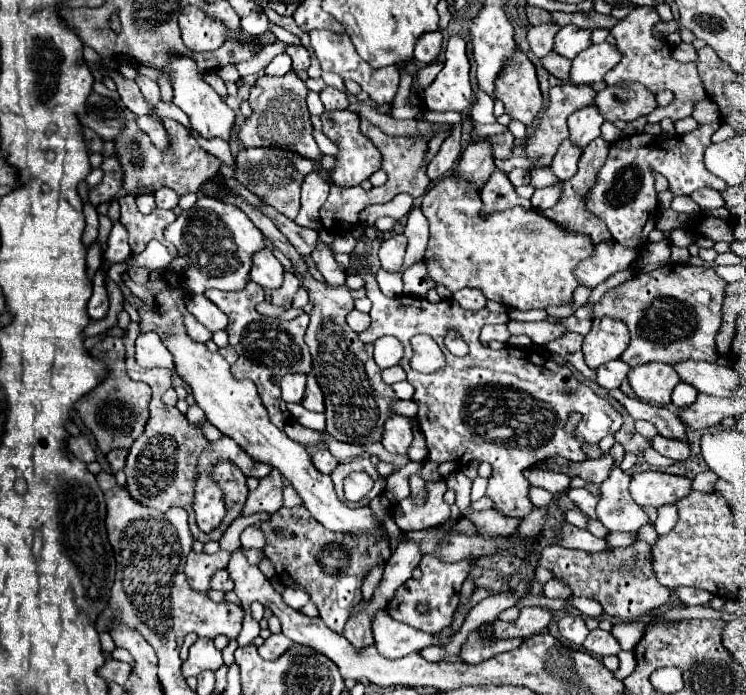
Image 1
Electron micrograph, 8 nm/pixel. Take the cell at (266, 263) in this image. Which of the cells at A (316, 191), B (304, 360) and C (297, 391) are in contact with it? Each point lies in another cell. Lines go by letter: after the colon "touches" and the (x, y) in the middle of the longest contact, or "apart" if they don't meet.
A: apart
B: touches (257, 283)
C: apart

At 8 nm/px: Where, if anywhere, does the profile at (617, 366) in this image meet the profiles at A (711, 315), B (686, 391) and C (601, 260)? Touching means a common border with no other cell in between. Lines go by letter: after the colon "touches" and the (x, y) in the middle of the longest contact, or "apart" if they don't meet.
A: touches (625, 361)
B: apart
C: apart

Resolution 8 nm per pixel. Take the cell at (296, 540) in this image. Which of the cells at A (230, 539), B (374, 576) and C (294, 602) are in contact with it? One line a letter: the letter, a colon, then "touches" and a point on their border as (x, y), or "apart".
A: touches (265, 520)
B: touches (365, 575)
C: touches (305, 591)

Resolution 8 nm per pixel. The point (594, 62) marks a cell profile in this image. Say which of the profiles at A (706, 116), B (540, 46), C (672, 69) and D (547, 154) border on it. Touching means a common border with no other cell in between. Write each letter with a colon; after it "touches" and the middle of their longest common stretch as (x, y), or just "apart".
A: apart
B: apart
C: touches (614, 65)
D: touches (579, 84)

